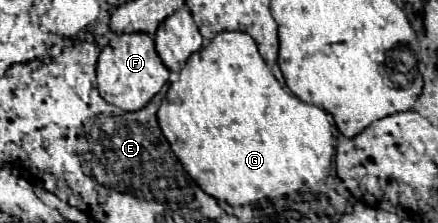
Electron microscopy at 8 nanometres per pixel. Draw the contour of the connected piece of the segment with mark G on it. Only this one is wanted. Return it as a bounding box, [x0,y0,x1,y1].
[157,31,333,207]

